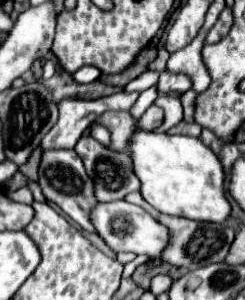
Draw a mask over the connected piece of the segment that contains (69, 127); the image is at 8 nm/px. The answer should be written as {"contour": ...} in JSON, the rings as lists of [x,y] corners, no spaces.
{"contour":[[[114,93],[100,99],[72,99],[72,101],[60,101],[60,119],[58,123],[48,131],[48,135],[42,141],[42,149],[72,149],[76,141],[82,137],[82,133],[92,125],[94,119],[98,119],[102,113],[116,109],[116,111],[128,111],[136,103],[138,93]]]}

